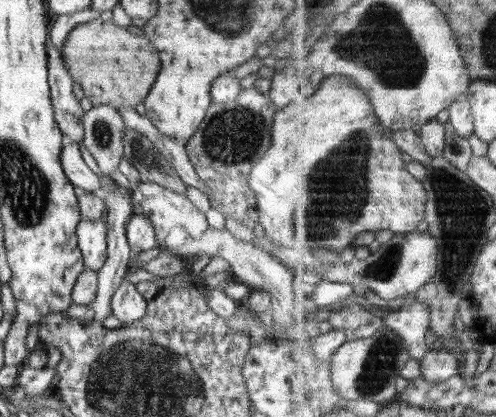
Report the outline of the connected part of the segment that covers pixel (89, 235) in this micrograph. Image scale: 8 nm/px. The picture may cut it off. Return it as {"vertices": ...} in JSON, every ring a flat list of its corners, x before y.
{"vertices":[[81,216,75,230,84,267,97,274,107,261,107,232,108,227,104,217,91,221]]}

